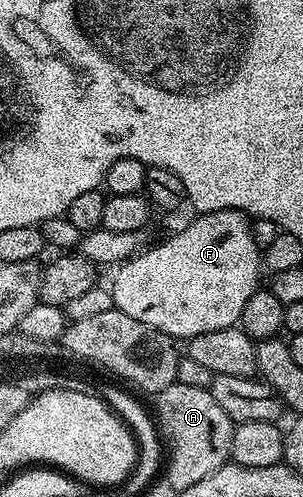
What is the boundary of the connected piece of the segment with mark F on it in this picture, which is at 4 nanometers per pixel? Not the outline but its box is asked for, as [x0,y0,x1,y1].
[108,210,263,340]

